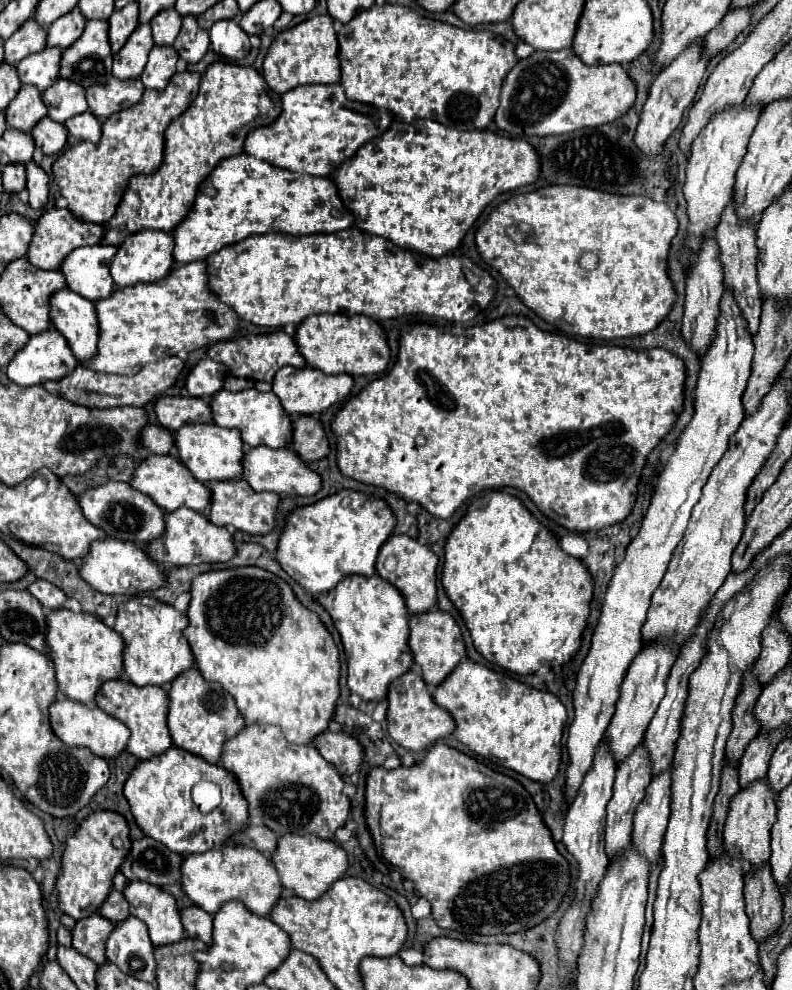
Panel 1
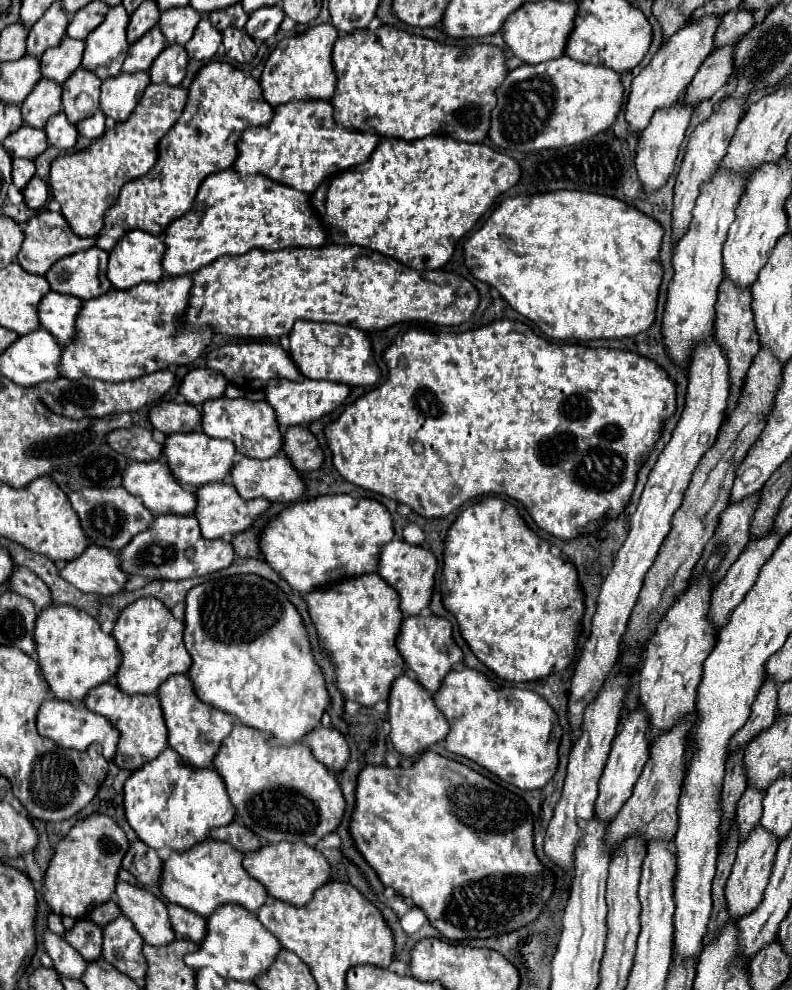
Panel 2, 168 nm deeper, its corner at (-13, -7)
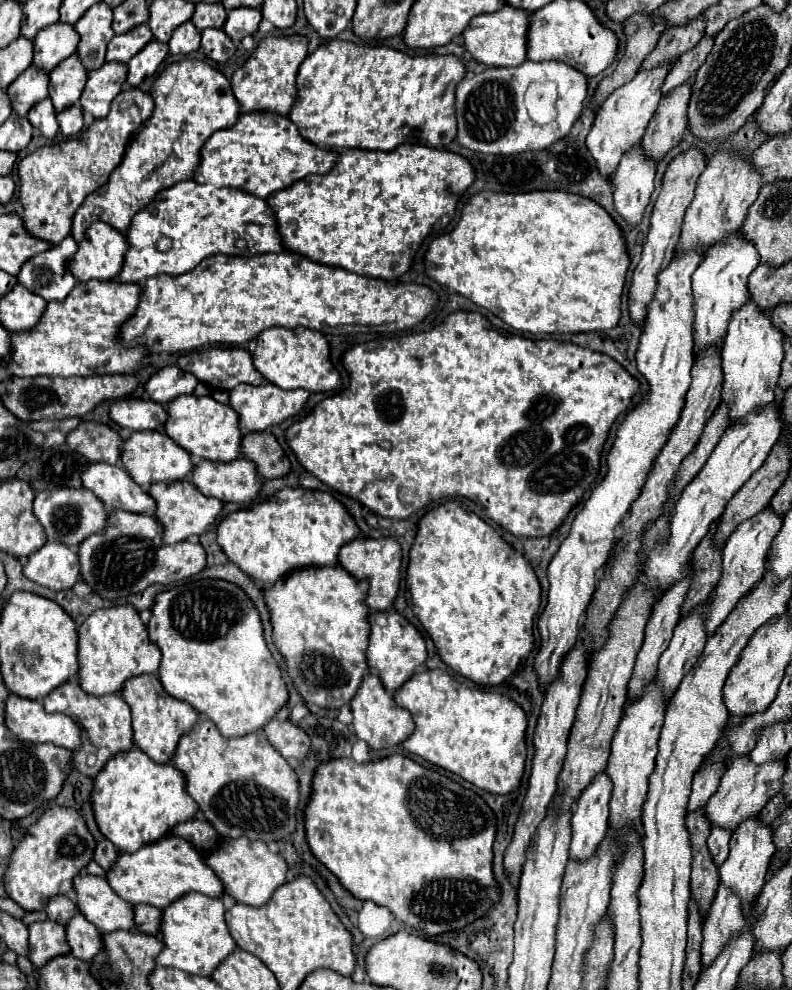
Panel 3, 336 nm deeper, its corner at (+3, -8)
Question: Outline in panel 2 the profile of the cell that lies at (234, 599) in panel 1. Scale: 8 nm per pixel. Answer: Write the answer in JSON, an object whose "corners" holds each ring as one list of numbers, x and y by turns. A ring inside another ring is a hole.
{"corners":[[232,575,196,585,186,595,184,645,192,657,188,677,200,701,236,717,242,725,270,733,286,743,302,741,330,705,324,677,314,665,302,617,288,597,268,579,258,575]]}

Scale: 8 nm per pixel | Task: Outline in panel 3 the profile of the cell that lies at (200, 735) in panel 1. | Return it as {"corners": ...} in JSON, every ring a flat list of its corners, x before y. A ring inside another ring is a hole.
{"corners":[[142,674,142,676,130,678,122,688,122,696,132,710,132,728,134,728,136,746,140,750,144,750,158,764,170,762,180,738,196,726,198,712,192,706,188,706,186,702,172,698,162,688,158,674]]}

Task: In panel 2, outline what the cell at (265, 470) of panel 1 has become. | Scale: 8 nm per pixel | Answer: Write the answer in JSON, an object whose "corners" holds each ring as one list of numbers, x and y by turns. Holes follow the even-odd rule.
{"corners":[[278,453,270,459,262,459,262,461,238,457,234,461,232,469,230,469,230,477,232,477,232,485,236,487,236,491,244,499,264,497,270,503,292,503,292,501,298,501,304,495,304,489,306,489,300,475,296,473,296,469,292,469,292,463,282,453]]}

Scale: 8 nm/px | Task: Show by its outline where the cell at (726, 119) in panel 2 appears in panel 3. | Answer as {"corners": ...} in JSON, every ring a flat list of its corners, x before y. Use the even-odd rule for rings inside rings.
{"corners":[[690,148,686,152,680,152,666,168,664,178,662,178,662,190,660,196,654,204,652,210,652,218,650,218,650,232,646,236,646,244,642,250,642,260,638,264,638,268,634,270,632,276,632,286,630,286,630,316,632,320,642,326,644,324,644,316,646,316,646,306,650,304,654,290,656,290,656,278,658,274,664,270,664,264,670,262,674,246,680,240,680,228,682,228,682,220,686,214,686,208,690,206,692,198,694,198,694,190,696,190,696,180,698,176,704,172,706,166,706,156,700,148]]}

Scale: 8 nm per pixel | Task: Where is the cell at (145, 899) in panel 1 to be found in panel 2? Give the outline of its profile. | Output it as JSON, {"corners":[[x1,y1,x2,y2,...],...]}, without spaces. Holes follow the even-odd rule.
{"corners":[[118,881,114,899,122,915,132,921,134,929,140,933,144,943,168,945,174,939,166,905,154,893,138,885]]}

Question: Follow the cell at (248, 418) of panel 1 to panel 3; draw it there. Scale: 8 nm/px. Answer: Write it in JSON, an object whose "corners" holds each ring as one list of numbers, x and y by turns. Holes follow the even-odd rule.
{"corners":[[180,396,168,404,168,414,170,418,164,426,166,434,174,438,182,448,186,448,192,456,214,462,232,462,242,454,244,434,240,430,240,414,228,404,216,402,212,396]]}

